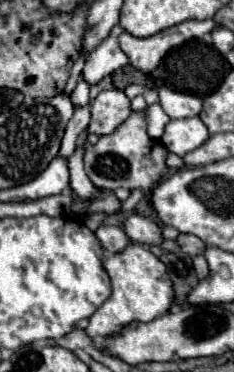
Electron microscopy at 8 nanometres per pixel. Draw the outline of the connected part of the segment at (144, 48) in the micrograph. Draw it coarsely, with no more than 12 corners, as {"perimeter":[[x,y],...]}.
{"perimeter":[[186,21],[152,37],[118,37],[144,75],[176,45],[212,33],[216,21]]}

